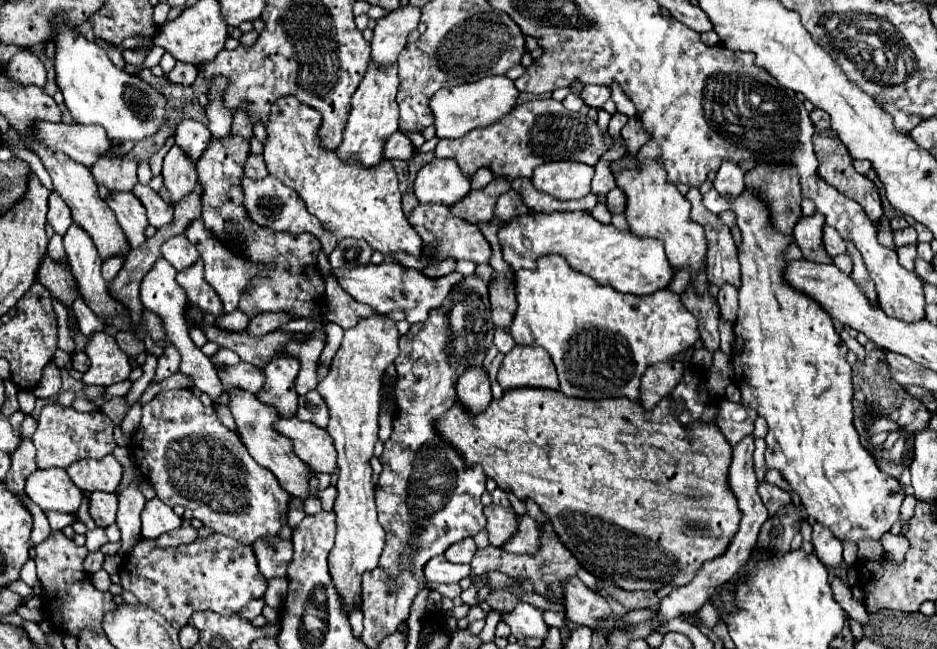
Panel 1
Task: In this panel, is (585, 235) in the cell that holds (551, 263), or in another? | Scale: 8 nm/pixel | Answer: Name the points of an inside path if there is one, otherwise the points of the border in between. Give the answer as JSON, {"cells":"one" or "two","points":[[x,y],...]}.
{"cells":"two","points":[[515,271],[534,269],[536,262],[541,257],[544,257],[546,254],[559,254],[568,261],[568,264],[576,272],[591,276],[594,280]]}

